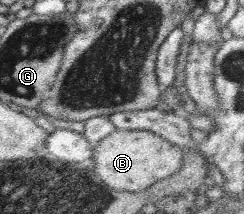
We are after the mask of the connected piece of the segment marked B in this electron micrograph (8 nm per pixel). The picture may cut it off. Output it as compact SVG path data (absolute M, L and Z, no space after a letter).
M116 130L100 139L89 166L118 191L140 192L182 169L182 148L151 131Z

